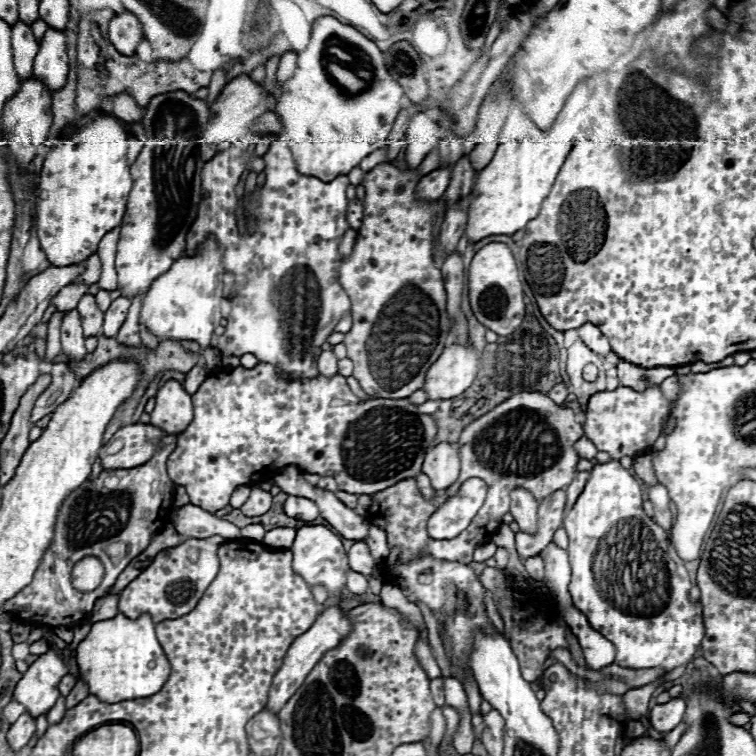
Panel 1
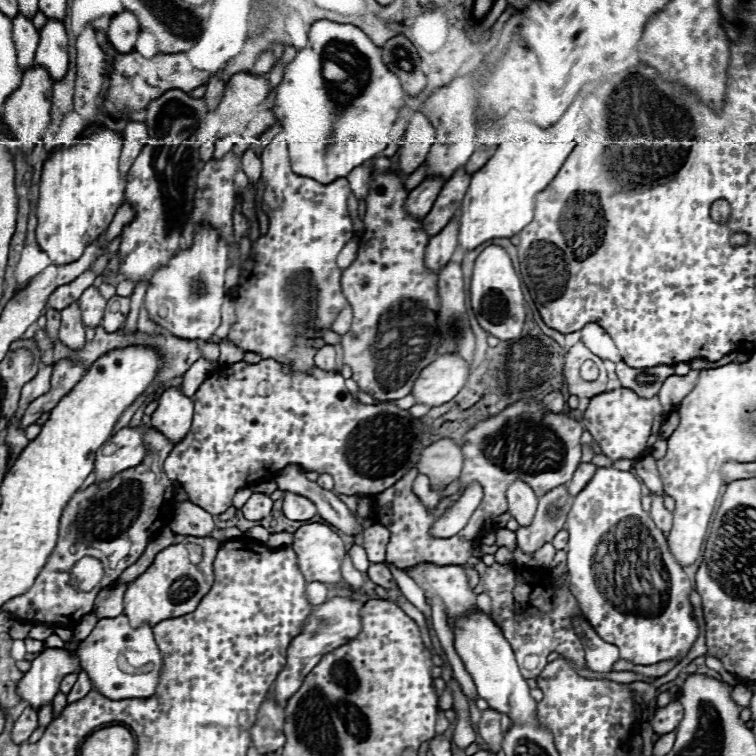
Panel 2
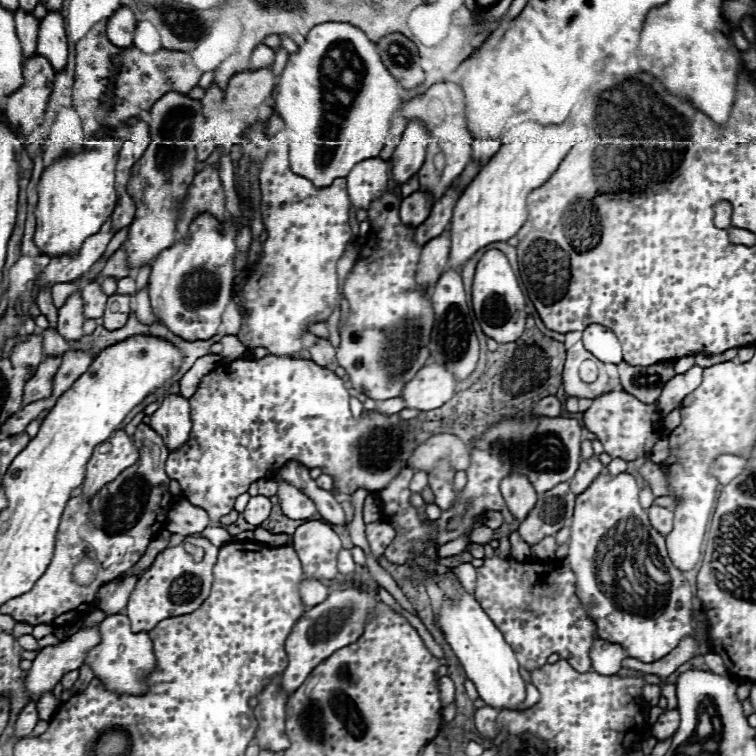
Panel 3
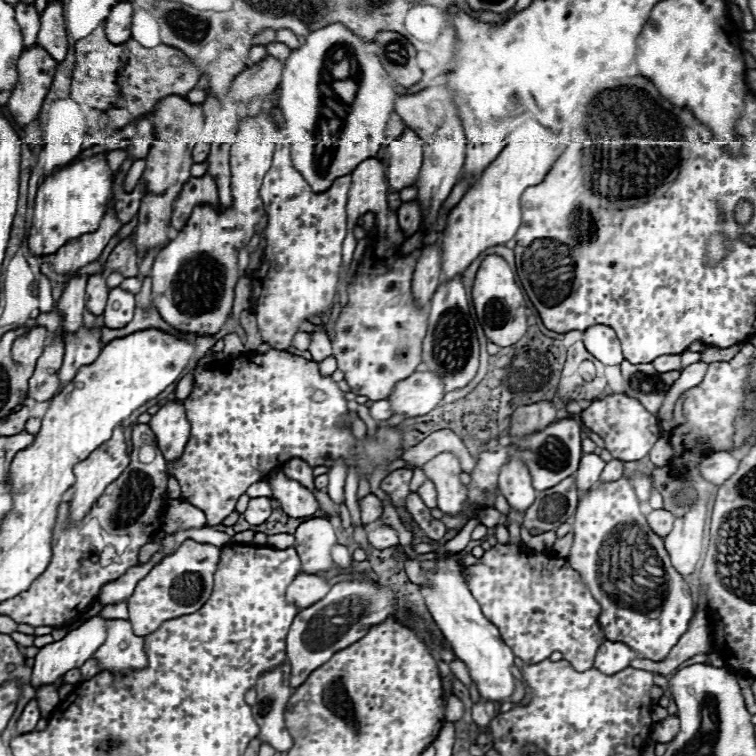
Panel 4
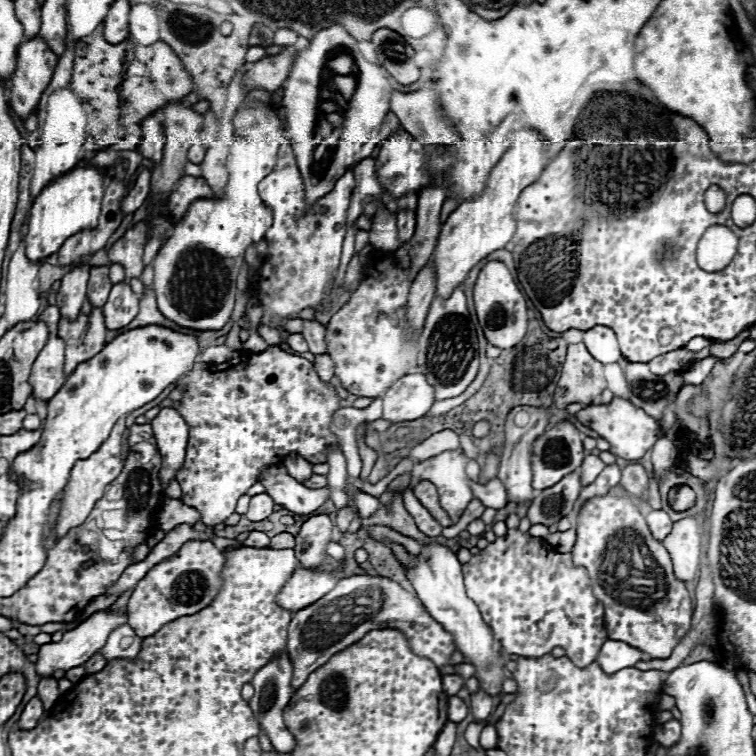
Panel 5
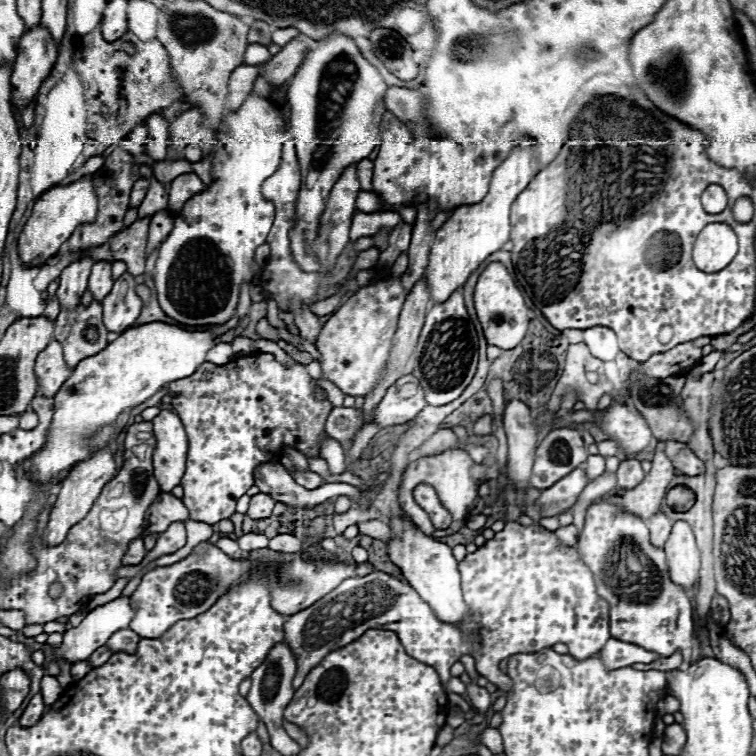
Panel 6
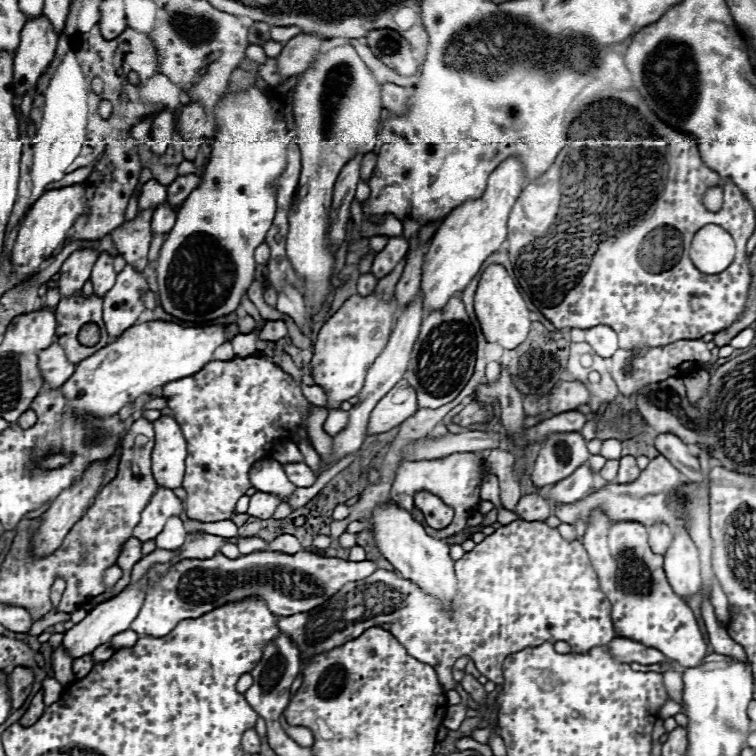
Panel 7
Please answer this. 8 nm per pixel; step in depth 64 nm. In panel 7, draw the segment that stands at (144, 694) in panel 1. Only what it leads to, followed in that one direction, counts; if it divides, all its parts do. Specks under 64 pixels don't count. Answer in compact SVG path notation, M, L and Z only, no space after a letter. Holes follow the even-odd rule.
M124 630L122 634L116 634L112 638L112 644L114 644L114 648L132 648L136 644L136 640L138 640L138 634L134 634L132 630Z

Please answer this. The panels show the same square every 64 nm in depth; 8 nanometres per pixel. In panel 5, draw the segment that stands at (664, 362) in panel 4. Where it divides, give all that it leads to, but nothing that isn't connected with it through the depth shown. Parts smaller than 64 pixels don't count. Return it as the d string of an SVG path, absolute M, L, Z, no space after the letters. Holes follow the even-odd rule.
M678 348L678 350L672 350L668 354L662 354L658 358L652 358L648 362L648 366L658 376L668 374L668 372L682 372L694 362L694 354L696 352L690 352L688 348Z

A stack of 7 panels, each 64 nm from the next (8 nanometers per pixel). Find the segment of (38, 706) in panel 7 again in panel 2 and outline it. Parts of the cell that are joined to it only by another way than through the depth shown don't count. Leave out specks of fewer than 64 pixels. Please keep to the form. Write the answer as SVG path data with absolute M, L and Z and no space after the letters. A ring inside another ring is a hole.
M28 706L28 708L20 714L20 718L16 720L16 724L14 724L14 728L12 728L12 740L14 740L16 744L26 742L26 740L28 740L28 736L36 730L36 726L38 726L36 710Z

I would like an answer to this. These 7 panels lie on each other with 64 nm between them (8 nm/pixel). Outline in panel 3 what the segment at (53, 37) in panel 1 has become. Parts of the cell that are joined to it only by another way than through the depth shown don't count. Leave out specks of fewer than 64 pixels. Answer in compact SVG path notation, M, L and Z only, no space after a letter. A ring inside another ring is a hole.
M48 12L48 14L42 18L36 54L48 58L56 72L60 72L60 70L66 66L68 46L66 46L64 18L62 18L60 12Z

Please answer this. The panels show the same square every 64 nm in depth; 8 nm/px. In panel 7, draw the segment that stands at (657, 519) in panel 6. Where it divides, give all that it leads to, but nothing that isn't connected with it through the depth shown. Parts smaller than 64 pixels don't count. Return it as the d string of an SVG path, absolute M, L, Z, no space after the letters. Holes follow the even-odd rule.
M654 524L648 528L650 532L650 548L656 552L656 554L666 554L670 542L672 542L672 532L666 524Z

